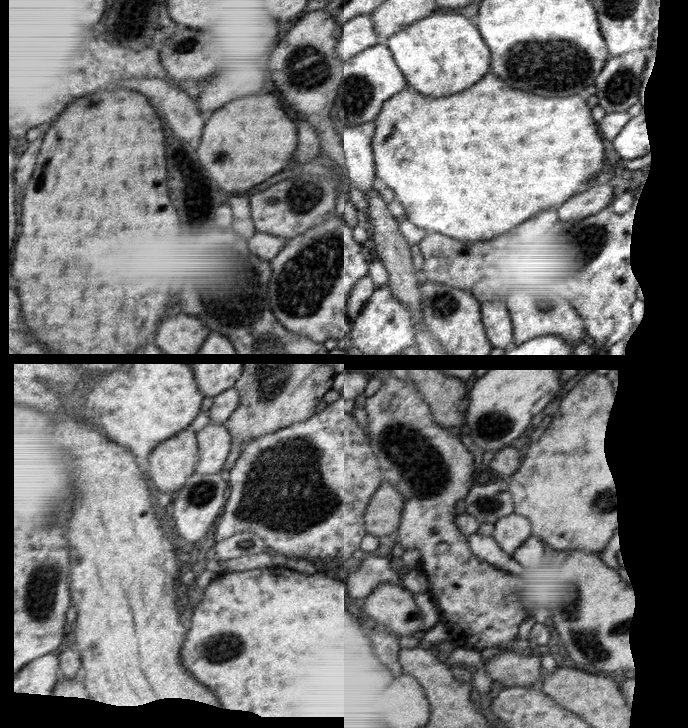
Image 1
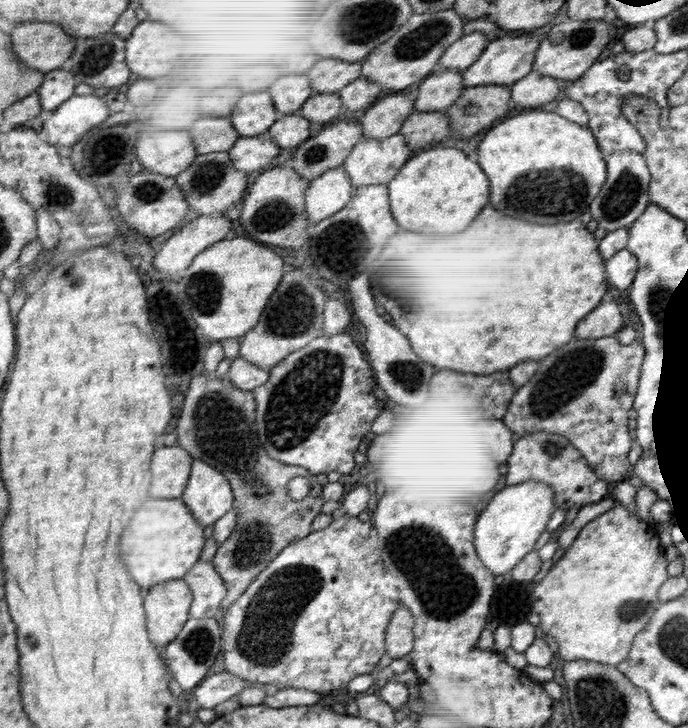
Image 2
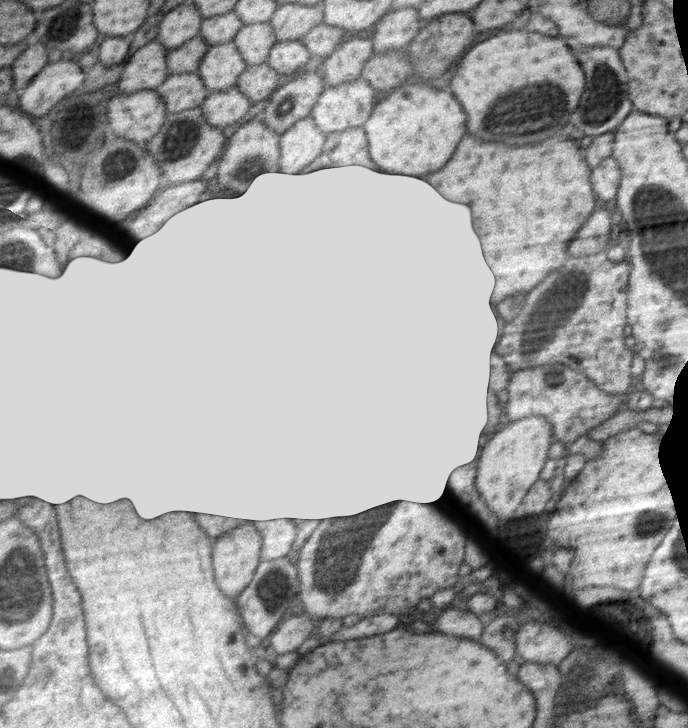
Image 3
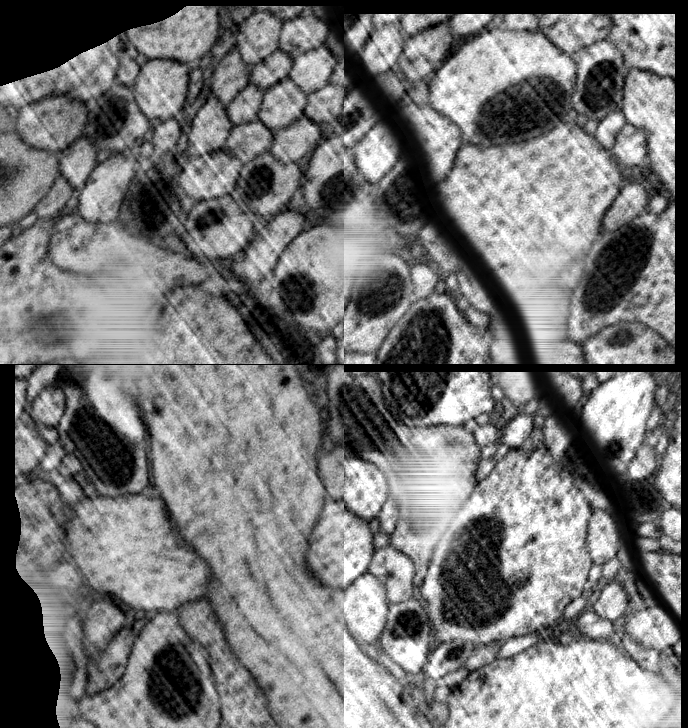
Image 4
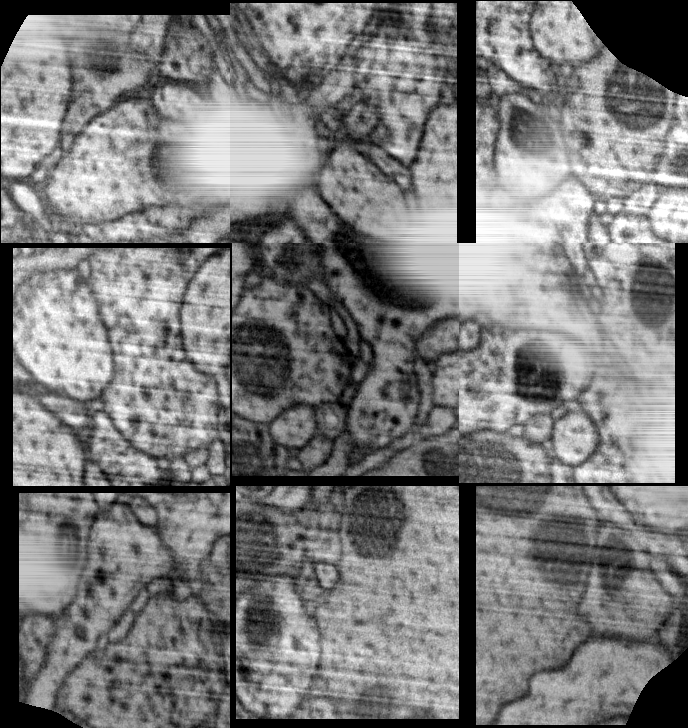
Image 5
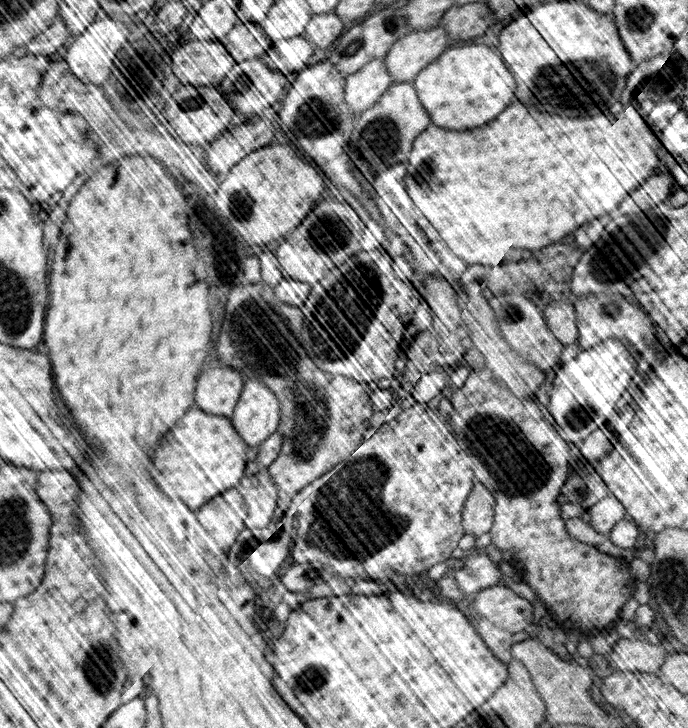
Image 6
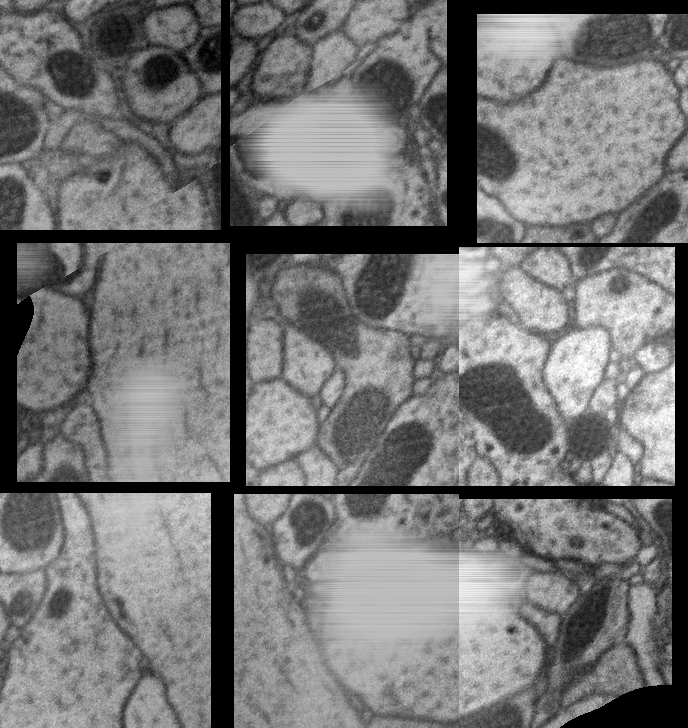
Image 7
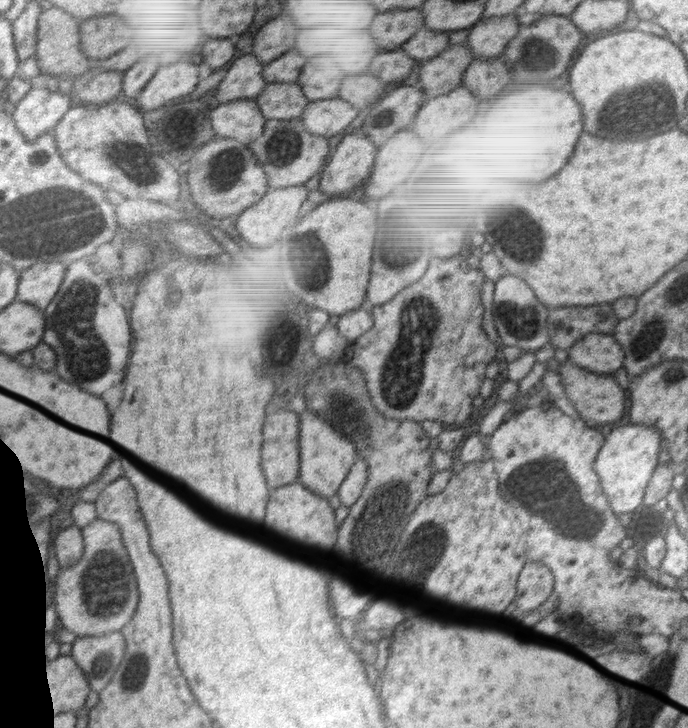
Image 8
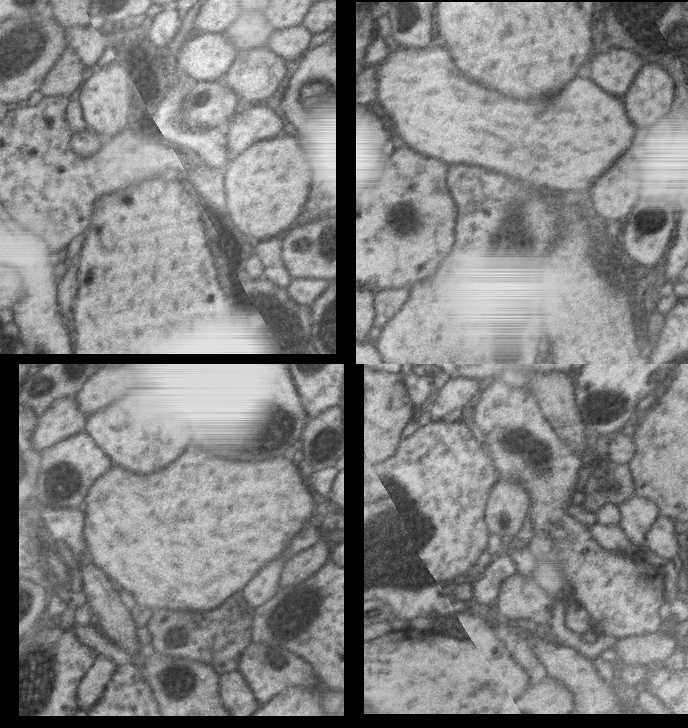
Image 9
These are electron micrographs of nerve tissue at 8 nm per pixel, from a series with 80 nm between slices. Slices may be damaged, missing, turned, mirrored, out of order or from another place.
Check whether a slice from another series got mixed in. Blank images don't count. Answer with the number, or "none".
5

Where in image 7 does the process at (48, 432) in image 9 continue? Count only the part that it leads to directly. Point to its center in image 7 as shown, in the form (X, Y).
(331, 55)

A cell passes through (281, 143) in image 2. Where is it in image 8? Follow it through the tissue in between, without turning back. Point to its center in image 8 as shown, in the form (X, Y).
(363, 90)

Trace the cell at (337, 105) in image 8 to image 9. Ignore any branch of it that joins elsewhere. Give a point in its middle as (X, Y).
(291, 42)

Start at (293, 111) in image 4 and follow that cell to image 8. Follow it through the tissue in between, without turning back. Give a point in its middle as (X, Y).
(322, 78)

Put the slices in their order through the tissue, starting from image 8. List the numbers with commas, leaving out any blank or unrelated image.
8, 7, 3, 2, 4, 6, 1, 9

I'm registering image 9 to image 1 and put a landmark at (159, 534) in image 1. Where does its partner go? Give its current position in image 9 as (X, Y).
(615, 268)

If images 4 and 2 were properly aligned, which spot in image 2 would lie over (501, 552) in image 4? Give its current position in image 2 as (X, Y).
(308, 607)

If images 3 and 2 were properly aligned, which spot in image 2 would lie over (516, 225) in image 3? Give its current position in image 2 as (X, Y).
(530, 300)

